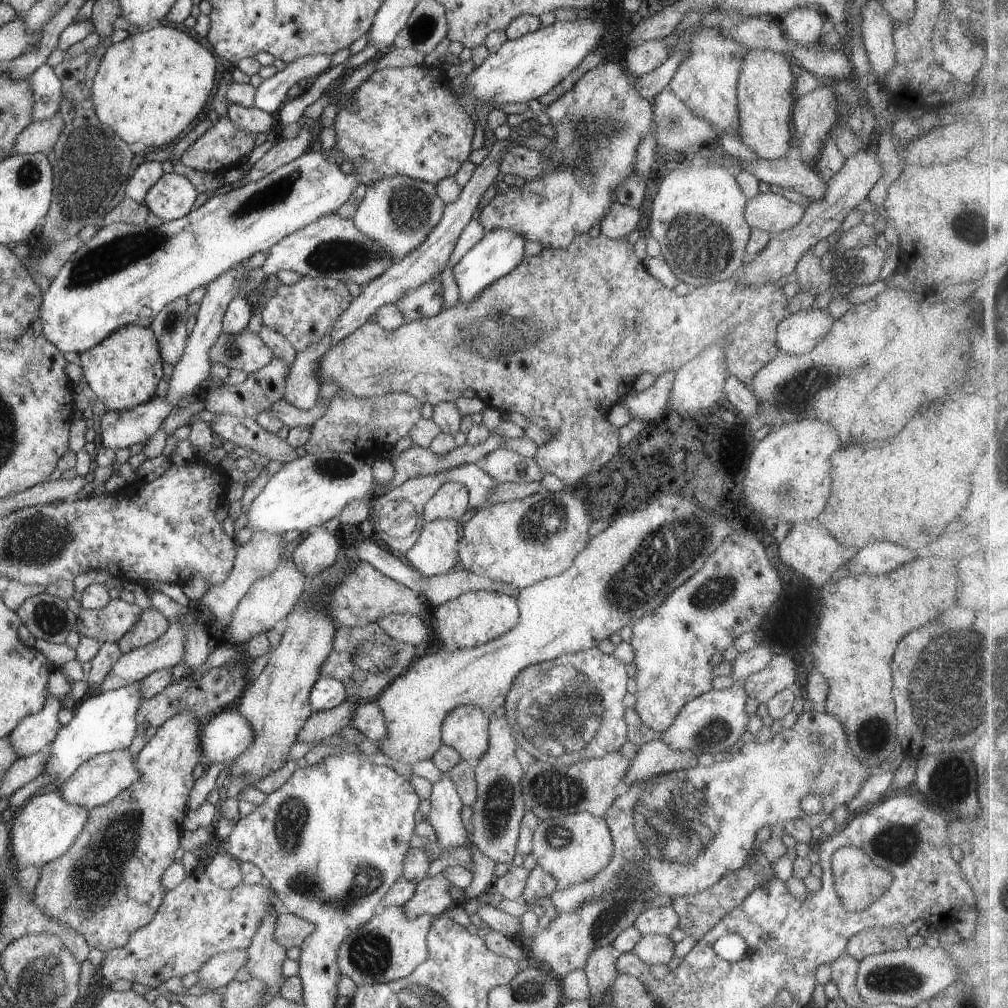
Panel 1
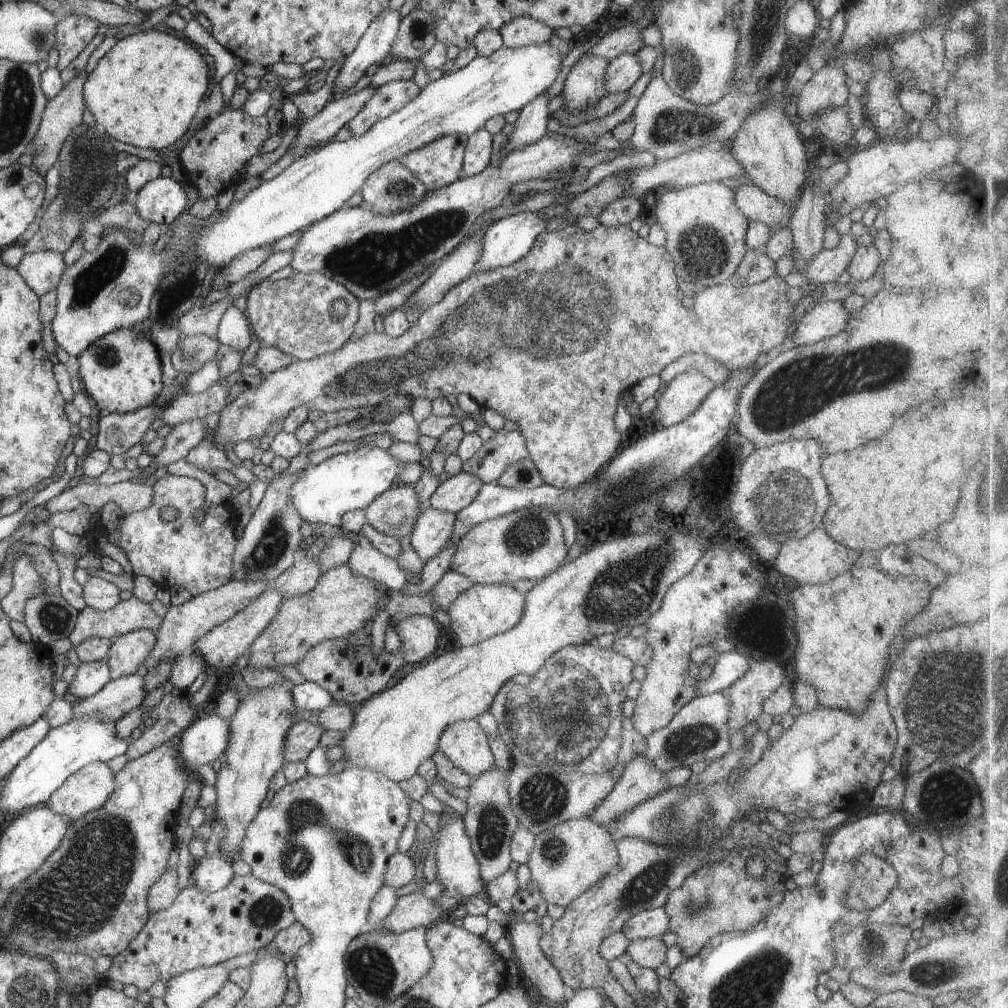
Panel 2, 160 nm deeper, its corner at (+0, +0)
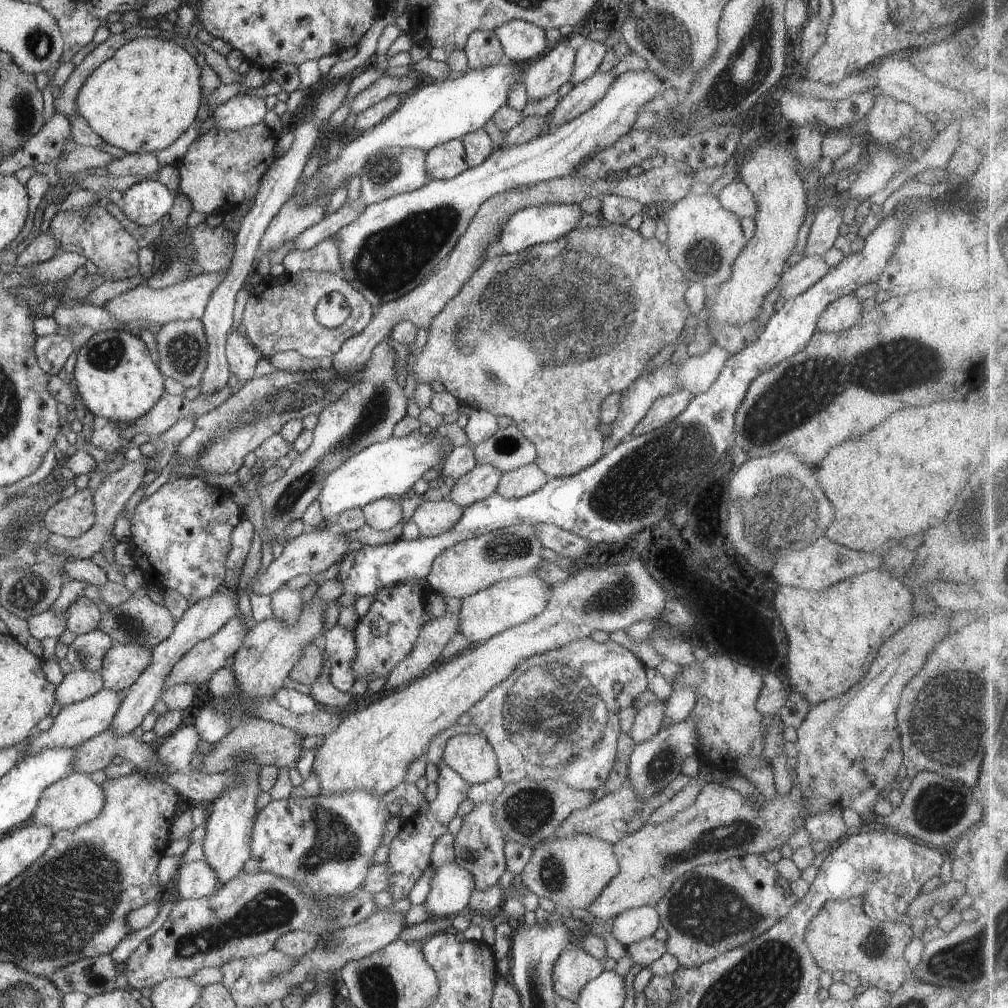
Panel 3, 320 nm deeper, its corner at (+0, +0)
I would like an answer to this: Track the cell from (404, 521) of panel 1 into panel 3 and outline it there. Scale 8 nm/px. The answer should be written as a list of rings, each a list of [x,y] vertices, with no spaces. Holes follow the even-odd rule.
[[[384,497],[363,506],[365,524],[377,531],[387,531],[402,521],[402,507],[399,500]]]

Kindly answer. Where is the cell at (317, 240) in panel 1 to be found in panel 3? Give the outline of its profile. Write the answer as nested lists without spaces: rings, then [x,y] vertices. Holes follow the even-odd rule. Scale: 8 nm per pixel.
[[[648,67],[644,70],[621,73],[609,86],[602,100],[553,133],[536,136],[524,144],[492,151],[482,164],[470,167],[454,178],[430,179],[415,191],[402,193],[368,206],[364,214],[332,236],[340,245],[343,278],[346,278],[352,288],[358,291],[373,308],[402,298],[418,285],[425,283],[437,270],[438,264],[441,264],[441,260],[448,256],[458,239],[466,232],[478,207],[485,200],[518,187],[527,187],[537,182],[573,174],[577,166],[580,163],[584,164],[590,155],[600,149],[611,147],[622,135],[625,135],[634,126],[640,112],[643,112],[644,104],[662,94],[666,88],[662,79]]]

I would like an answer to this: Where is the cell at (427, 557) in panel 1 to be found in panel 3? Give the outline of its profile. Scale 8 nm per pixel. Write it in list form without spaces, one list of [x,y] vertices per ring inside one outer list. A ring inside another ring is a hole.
[[[448,498],[440,501],[424,501],[412,514],[412,532],[420,537],[435,537],[448,532],[460,520],[464,508]]]

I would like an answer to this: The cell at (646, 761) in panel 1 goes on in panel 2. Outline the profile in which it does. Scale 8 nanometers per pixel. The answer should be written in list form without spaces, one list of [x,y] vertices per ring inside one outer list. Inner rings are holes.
[[[643,754],[634,757],[630,762],[625,764],[622,776],[615,782],[612,792],[589,814],[588,818],[599,825],[608,828],[610,823],[618,820],[620,815],[632,809],[634,806],[642,804],[650,797],[656,796],[658,793],[664,792],[672,787],[682,787],[692,774],[688,767],[676,767],[667,773],[662,773],[656,769],[651,762]]]

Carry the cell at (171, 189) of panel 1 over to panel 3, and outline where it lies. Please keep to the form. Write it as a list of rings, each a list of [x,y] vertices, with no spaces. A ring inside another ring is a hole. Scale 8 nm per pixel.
[[[159,181],[136,182],[122,193],[120,208],[137,225],[147,227],[160,222],[160,218],[170,212],[175,198]]]

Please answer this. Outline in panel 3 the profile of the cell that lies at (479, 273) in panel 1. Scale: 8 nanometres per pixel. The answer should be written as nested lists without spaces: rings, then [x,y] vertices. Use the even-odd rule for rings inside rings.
[[[564,203],[555,205],[540,205],[537,207],[526,207],[515,212],[506,224],[501,228],[499,234],[500,244],[506,255],[519,253],[528,247],[550,243],[556,239],[566,236],[573,228],[578,226],[578,221],[583,215],[579,205]]]

